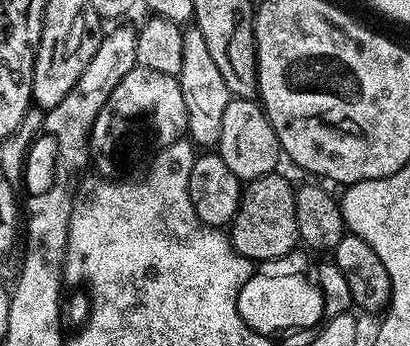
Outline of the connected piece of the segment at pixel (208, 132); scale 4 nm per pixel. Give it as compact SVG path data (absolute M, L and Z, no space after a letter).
M196 28L186 29L183 33L183 68L179 75L183 104L187 112L187 134L198 147L213 148L221 141L223 132L223 112L231 95L223 80L223 72L215 64L211 52L207 52L207 40Z

